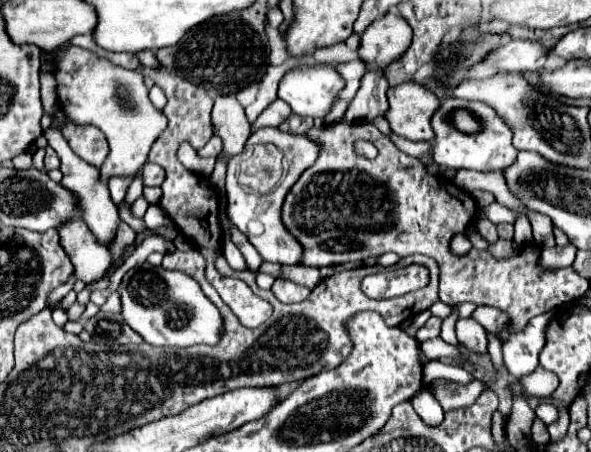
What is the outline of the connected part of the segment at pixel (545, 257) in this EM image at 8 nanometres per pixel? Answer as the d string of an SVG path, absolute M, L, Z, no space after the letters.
M565 245L565 247L553 247L551 251L543 251L539 257L539 265L545 269L561 269L561 267L571 267L575 259L575 245Z

